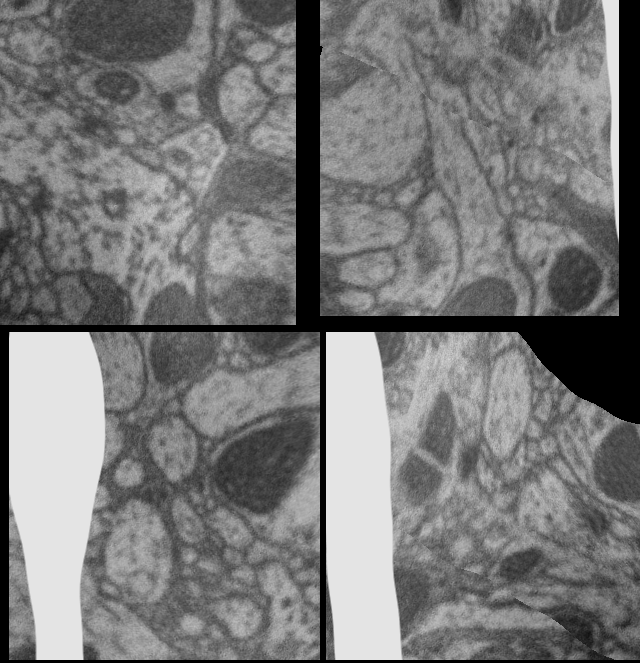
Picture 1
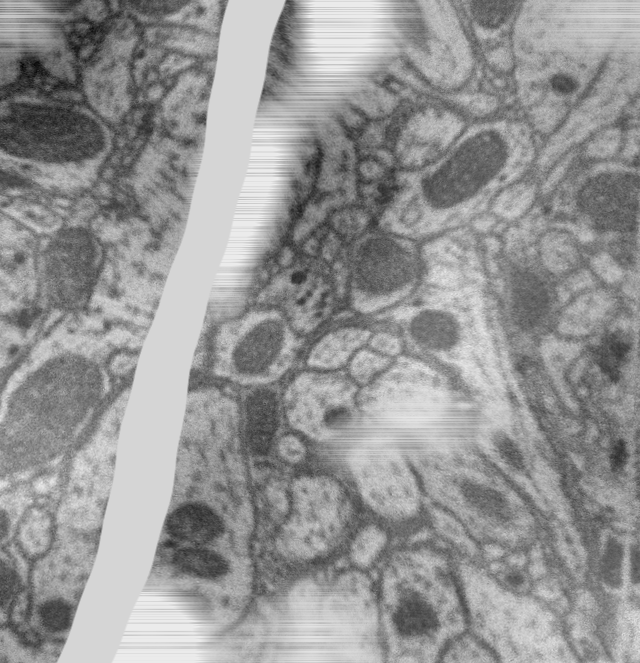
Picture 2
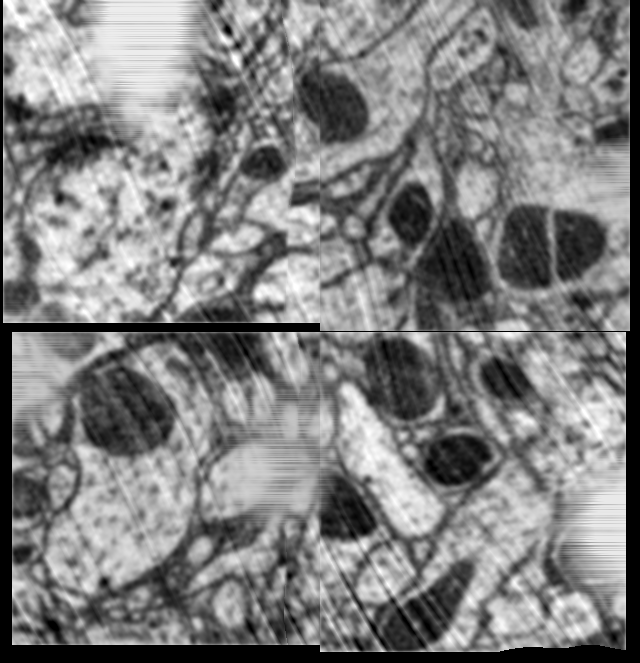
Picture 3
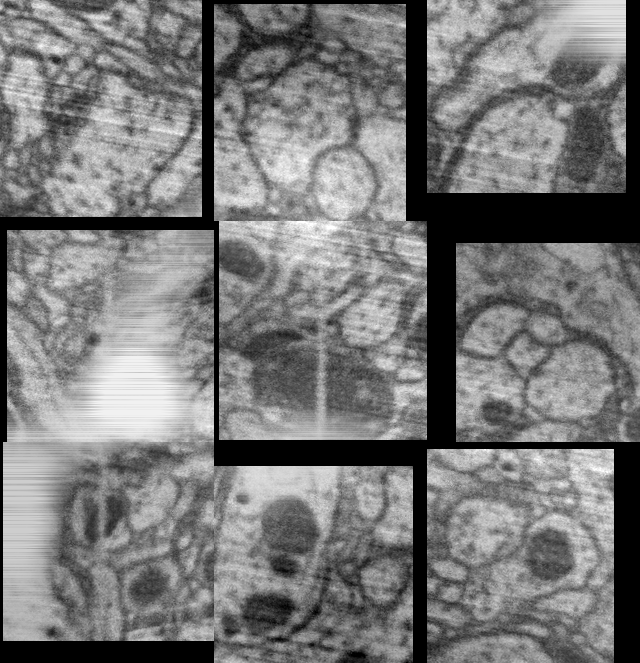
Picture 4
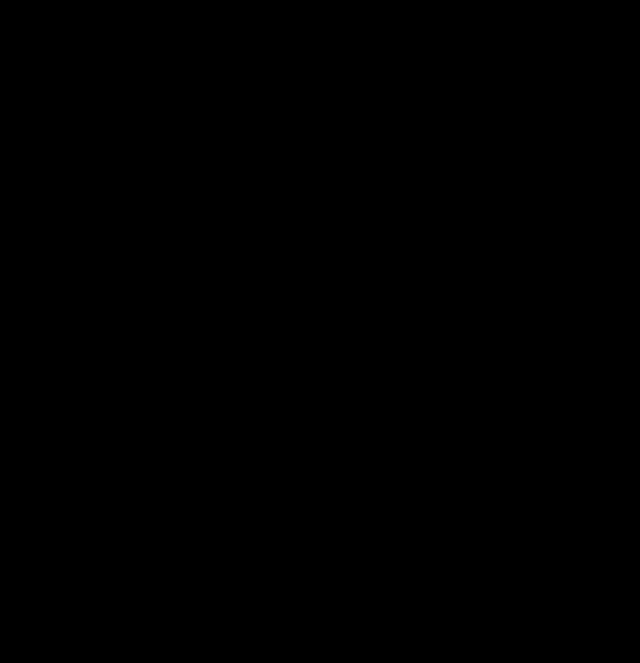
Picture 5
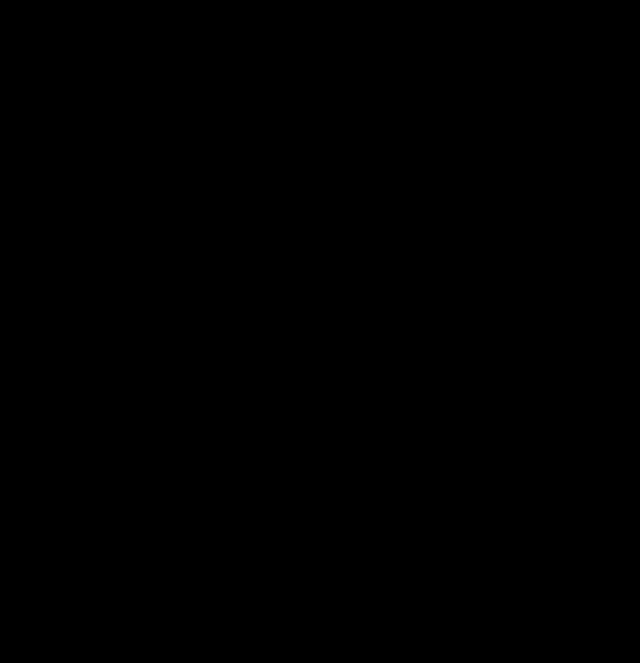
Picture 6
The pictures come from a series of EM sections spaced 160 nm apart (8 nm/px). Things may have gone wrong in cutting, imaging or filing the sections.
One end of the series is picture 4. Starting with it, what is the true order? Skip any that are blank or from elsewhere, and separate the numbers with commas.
4, 2, 1, 3

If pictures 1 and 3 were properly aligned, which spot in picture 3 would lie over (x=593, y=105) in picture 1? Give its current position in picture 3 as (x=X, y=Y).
(x=549, y=197)

